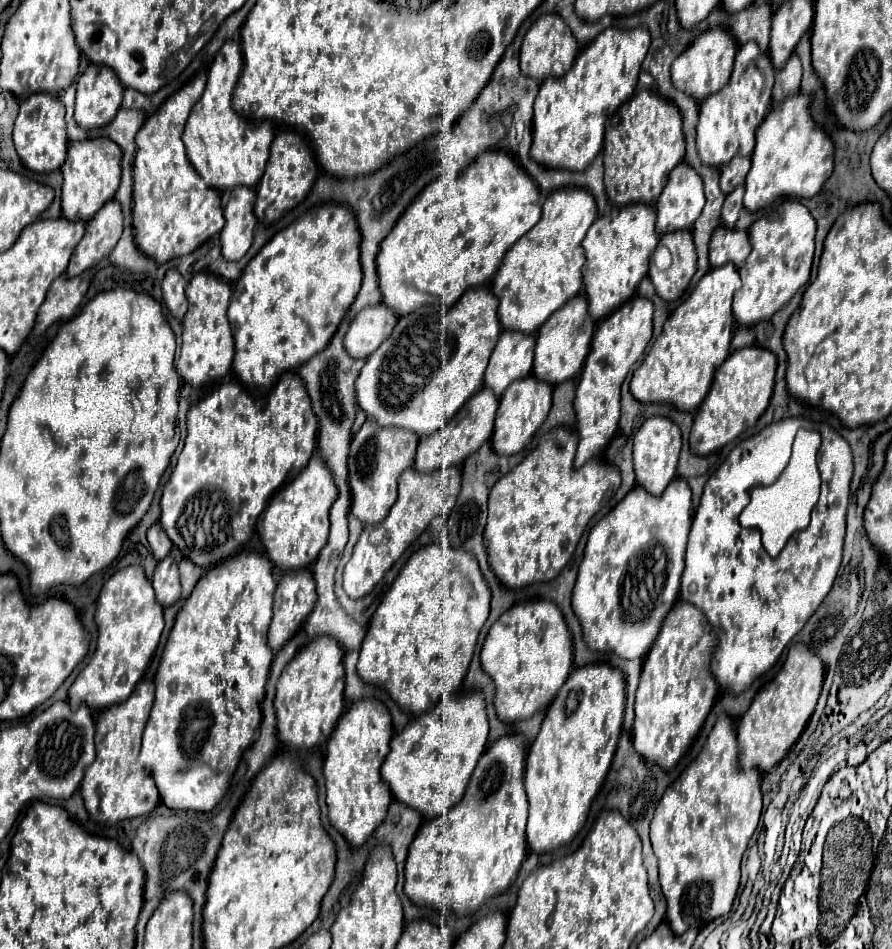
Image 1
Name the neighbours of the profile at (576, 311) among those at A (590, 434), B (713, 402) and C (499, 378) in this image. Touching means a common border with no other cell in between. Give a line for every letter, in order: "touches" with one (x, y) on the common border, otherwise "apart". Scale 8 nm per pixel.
A: touches (590, 348)
B: apart
C: touches (534, 353)

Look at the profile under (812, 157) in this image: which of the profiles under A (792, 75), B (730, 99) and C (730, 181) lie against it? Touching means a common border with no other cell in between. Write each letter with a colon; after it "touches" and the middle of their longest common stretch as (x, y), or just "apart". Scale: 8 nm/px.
A: touches (785, 97)
B: touches (757, 128)
C: touches (748, 171)

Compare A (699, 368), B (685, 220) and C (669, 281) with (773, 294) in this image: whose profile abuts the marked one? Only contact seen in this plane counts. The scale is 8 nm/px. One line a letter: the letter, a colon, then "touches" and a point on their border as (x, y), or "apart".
A: touches (733, 296)
B: apart
C: apart

